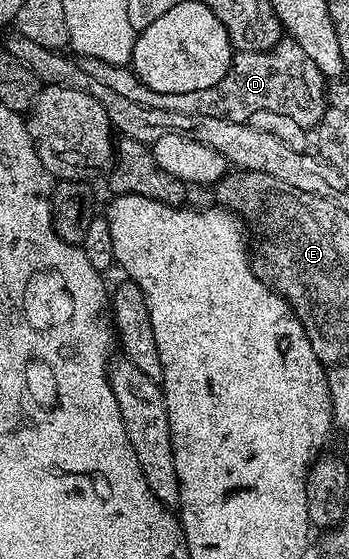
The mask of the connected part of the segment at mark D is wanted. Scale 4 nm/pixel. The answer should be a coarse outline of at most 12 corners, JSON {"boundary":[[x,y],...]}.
{"boundary":[[304,48],[235,53],[200,92],[152,92],[129,65],[81,68],[141,106],[314,128],[328,109]]}

